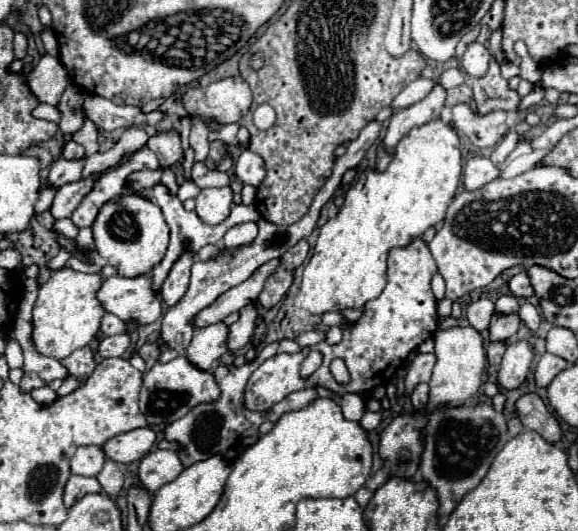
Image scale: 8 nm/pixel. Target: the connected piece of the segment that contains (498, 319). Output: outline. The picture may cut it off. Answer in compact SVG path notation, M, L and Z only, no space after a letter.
M493 314L489 324L489 340L491 342L505 342L519 330L519 316L517 314Z

